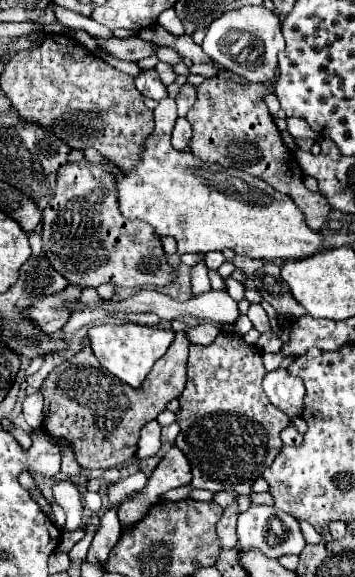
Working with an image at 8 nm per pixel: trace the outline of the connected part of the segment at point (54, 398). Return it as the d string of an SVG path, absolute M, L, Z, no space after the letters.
M184 330L176 332L172 346L154 364L142 390L134 390L106 372L90 348L80 350L74 358L54 368L42 384L44 428L52 436L62 436L72 442L76 460L82 468L106 470L122 466L134 456L142 426L154 420L166 408L166 404L178 398L184 390L188 346L188 334Z

